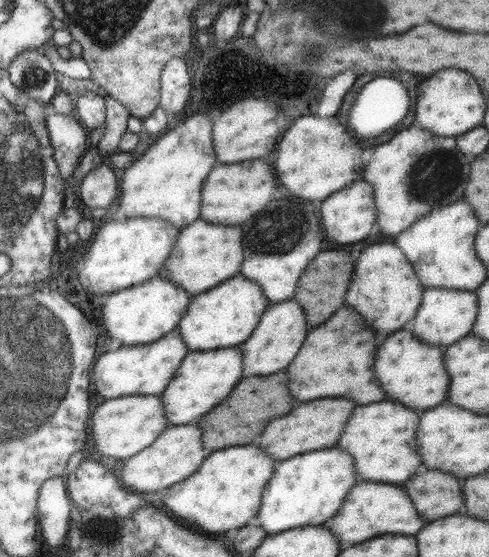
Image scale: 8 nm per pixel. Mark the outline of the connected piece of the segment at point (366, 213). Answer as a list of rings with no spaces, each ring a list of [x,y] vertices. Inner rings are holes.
[[[361,179],[349,184],[339,193],[333,193],[323,201],[321,209],[321,225],[329,241],[335,243],[357,243],[369,235],[376,235],[376,204],[375,191],[372,185]]]

